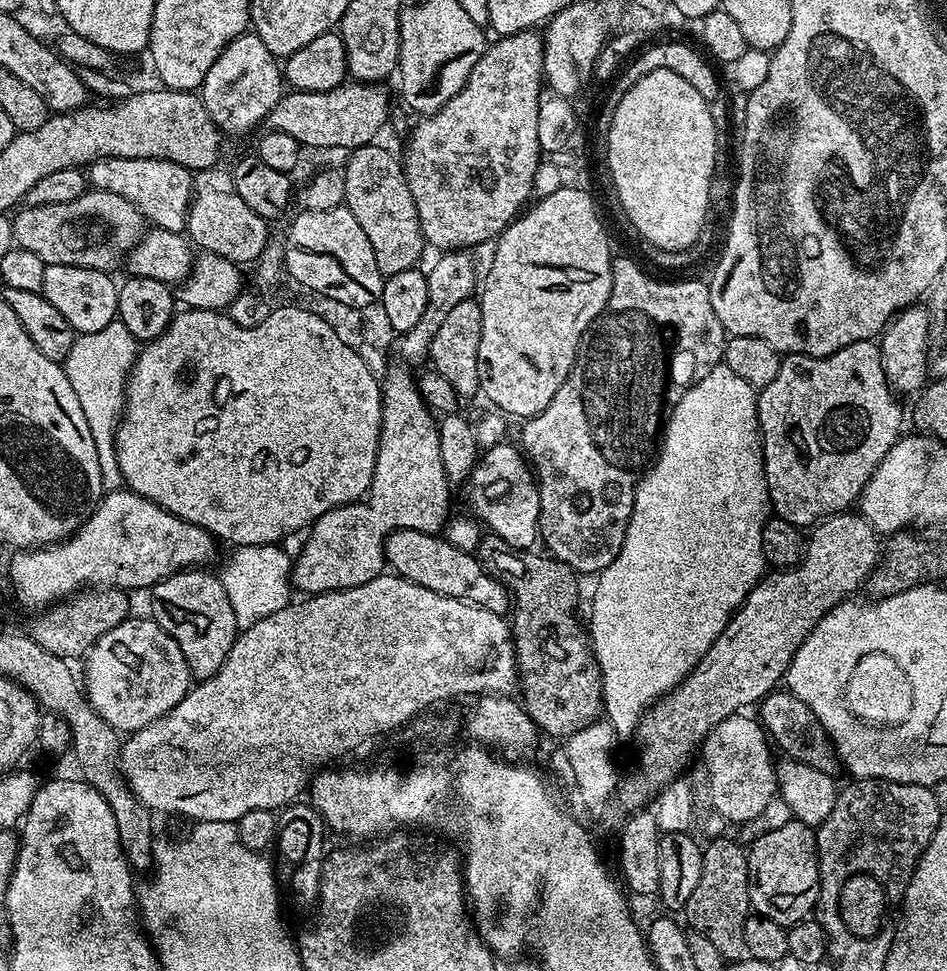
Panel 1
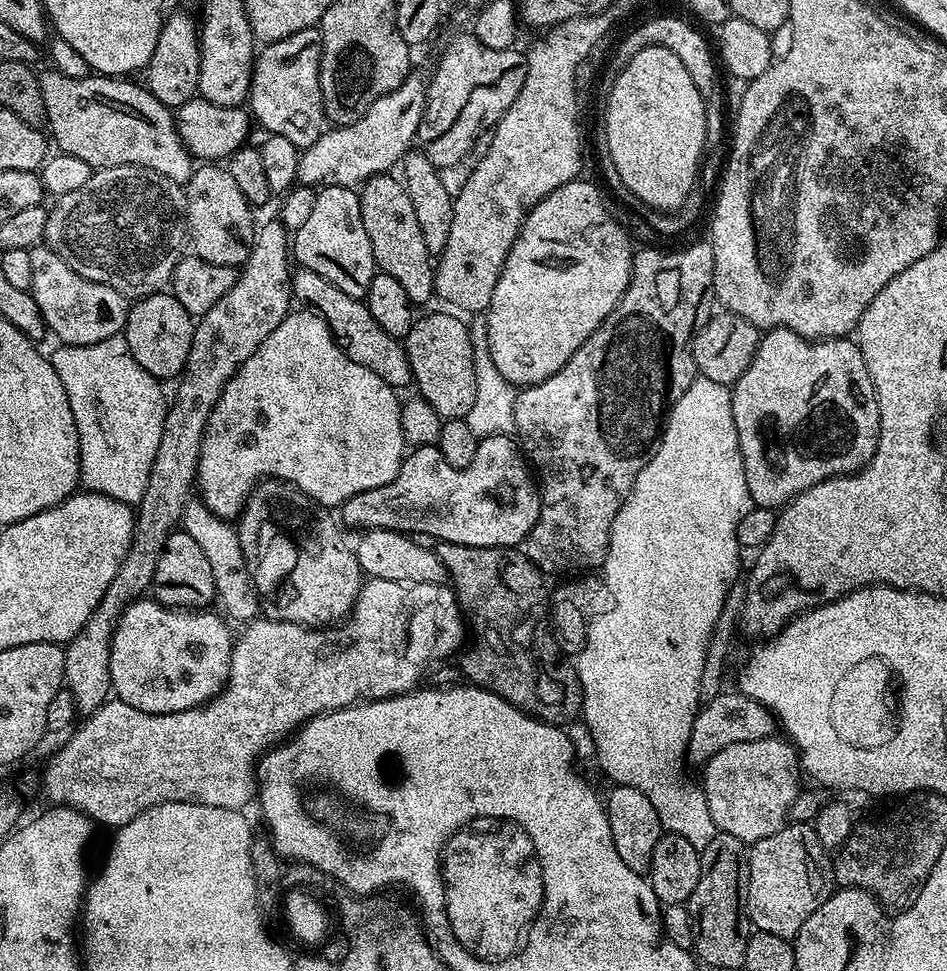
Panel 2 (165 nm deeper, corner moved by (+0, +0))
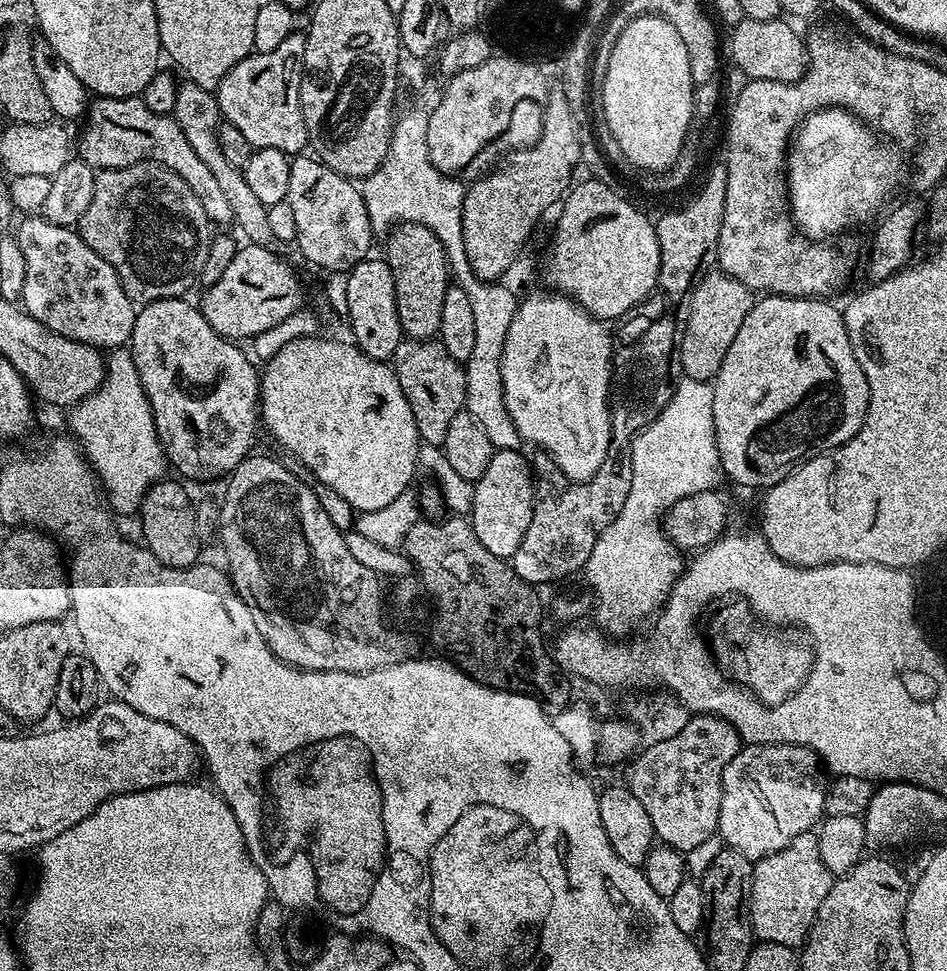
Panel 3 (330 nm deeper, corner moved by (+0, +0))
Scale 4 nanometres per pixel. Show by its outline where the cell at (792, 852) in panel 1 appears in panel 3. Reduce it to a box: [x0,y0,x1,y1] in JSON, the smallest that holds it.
[748,831,833,949]

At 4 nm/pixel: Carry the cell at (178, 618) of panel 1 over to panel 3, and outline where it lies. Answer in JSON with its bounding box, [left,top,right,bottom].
[138,478,202,568]

